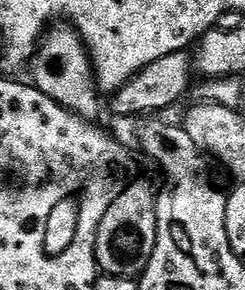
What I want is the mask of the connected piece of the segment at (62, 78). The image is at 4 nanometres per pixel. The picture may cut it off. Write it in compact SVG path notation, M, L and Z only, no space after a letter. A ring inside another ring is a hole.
M52 27L47 30L41 40L36 56L30 62L32 69L31 84L36 86L50 99L54 99L62 107L72 110L84 120L97 120L100 113L101 90L96 84L96 71L92 57L80 34L71 27ZM65 28L65 29L60 29Z

